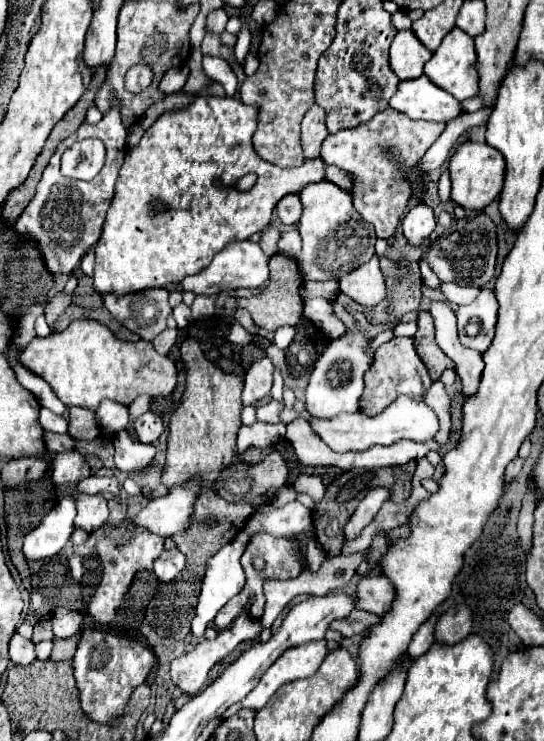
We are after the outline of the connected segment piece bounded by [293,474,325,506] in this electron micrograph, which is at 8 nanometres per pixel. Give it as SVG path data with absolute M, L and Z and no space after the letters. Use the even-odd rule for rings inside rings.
M301 474L301 476L295 480L293 488L295 488L297 492L309 494L309 496L313 498L313 506L315 506L315 504L323 498L323 494L325 494L325 486L323 486L321 478L319 478L319 476L311 476L311 474Z

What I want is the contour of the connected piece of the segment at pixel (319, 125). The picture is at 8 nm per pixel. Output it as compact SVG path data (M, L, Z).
M313 106L301 124L301 142L303 152L307 158L319 158L321 144L327 138L327 126L325 126L325 110L321 106Z

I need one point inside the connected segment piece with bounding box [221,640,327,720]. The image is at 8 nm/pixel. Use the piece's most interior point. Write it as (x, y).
(296, 663)

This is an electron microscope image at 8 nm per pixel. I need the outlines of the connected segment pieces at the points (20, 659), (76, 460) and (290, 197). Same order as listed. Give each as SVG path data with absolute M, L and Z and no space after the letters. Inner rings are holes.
M15 634L15 636L11 638L11 644L9 644L9 654L11 654L11 660L13 660L15 664L27 666L27 664L31 664L31 662L35 660L33 642L21 638L19 634Z
M77 450L75 452L63 452L63 454L57 454L53 458L53 464L51 464L51 480L57 486L81 482L89 474L91 474L89 472L89 466L87 466L85 458Z
M287 194L283 196L283 200L279 200L277 204L277 216L283 224L293 226L297 224L299 216L301 216L301 204L299 204L299 196L297 194Z

